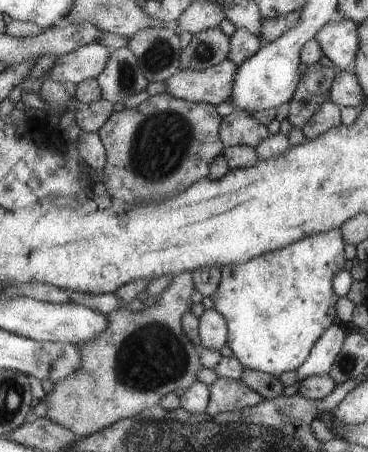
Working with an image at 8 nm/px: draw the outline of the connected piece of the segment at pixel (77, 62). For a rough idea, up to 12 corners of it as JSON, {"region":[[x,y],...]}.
{"region":[[96,41],[57,58],[52,79],[76,84],[106,69],[111,51]]}

